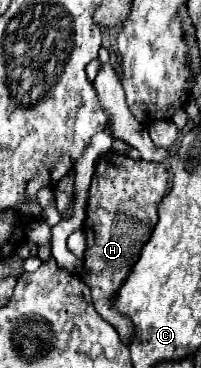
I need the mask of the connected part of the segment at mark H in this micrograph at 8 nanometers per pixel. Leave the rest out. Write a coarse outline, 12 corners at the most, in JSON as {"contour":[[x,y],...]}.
{"contour":[[98,160],[82,232],[96,312],[114,300],[158,222],[164,164]]}

